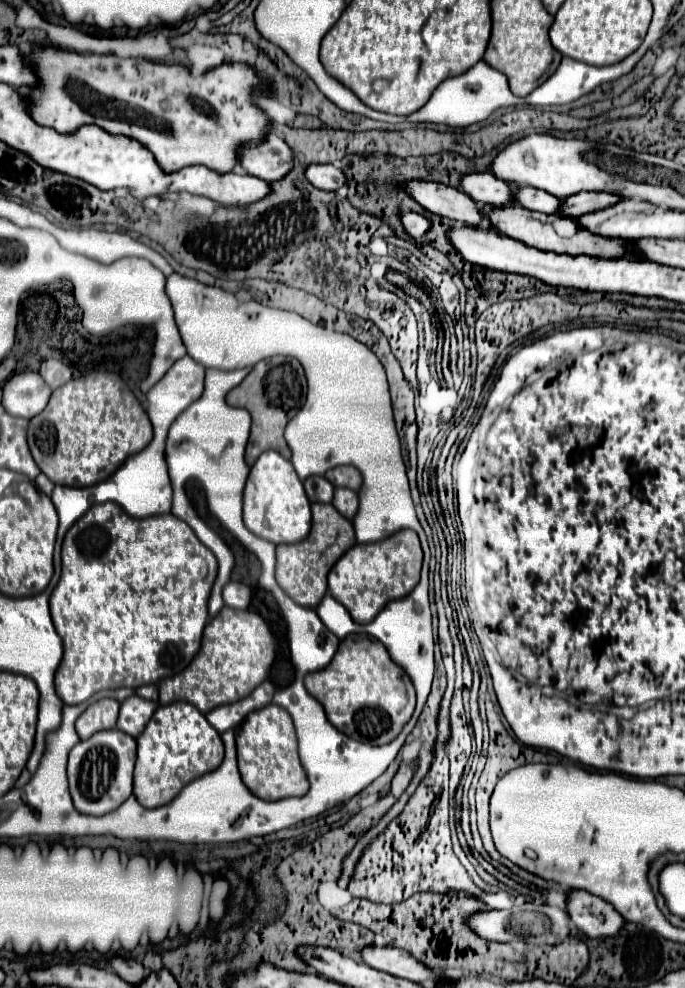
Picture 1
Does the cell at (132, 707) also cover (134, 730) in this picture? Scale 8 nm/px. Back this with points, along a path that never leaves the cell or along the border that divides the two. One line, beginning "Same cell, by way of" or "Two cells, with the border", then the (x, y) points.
Same cell, by way of (136, 718)

